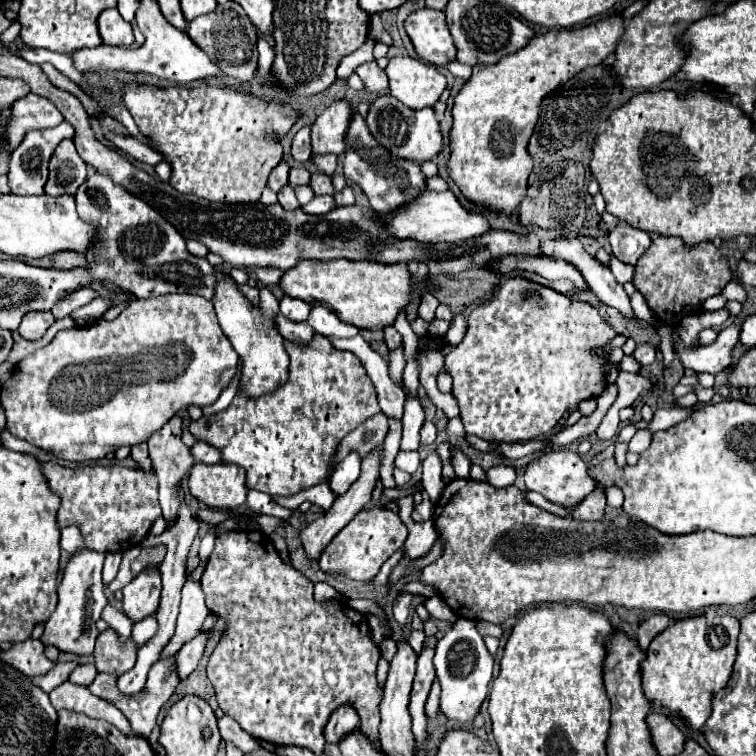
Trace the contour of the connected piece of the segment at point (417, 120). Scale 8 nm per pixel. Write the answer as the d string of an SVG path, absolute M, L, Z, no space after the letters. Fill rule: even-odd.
M390 94L378 96L368 110L366 116L368 128L372 132L372 136L392 154L398 154L406 160L414 160L414 162L426 162L430 158L434 158L440 150L442 150L442 134L440 134L440 124L434 118L434 110L432 108L422 108L422 110L412 110L408 106L404 106L398 98L392 98Z

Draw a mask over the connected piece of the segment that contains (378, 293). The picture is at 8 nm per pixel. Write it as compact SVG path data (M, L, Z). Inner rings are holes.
M304 260L282 276L280 286L284 294L300 298L310 306L322 304L330 308L340 320L348 324L354 324L362 330L380 330L392 326L396 316L406 310L406 306L412 302L414 290L418 290L420 294L430 290L430 278L426 276L422 280L414 280L404 262L380 264L376 260Z

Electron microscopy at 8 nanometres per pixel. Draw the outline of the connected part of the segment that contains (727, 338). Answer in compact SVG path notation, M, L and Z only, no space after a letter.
M730 324L726 326L720 336L716 338L716 342L708 344L708 346L698 346L698 348L688 348L680 342L678 334L674 332L674 352L678 354L680 362L684 368L694 370L696 374L700 372L708 372L708 374L718 374L724 368L728 368L732 364L732 350L740 340L740 324Z

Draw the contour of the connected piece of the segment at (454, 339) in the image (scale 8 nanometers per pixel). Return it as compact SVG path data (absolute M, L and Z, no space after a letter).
M458 314L458 316L454 316L454 320L450 324L450 330L446 332L446 342L450 346L456 346L464 338L464 334L466 334L466 322L464 322L464 316Z

